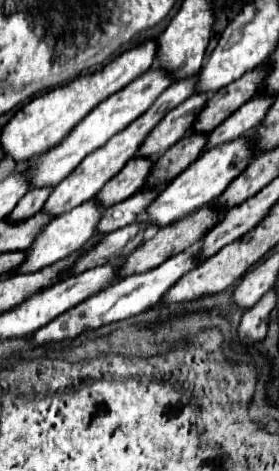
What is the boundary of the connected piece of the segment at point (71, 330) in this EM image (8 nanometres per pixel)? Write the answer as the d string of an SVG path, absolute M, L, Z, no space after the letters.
M187 249L187 251L167 259L165 263L161 263L155 269L123 277L119 283L115 283L115 287L109 287L107 291L103 291L103 295L93 295L91 299L79 303L77 307L71 307L71 311L65 311L63 315L59 315L59 319L53 319L47 327L41 327L39 331L35 331L33 343L41 345L41 343L47 343L47 341L61 341L61 339L67 339L67 337L73 339L87 329L97 329L97 327L113 323L113 321L129 319L129 317L145 311L147 307L155 305L185 273L193 271L195 267L199 267L199 251Z

